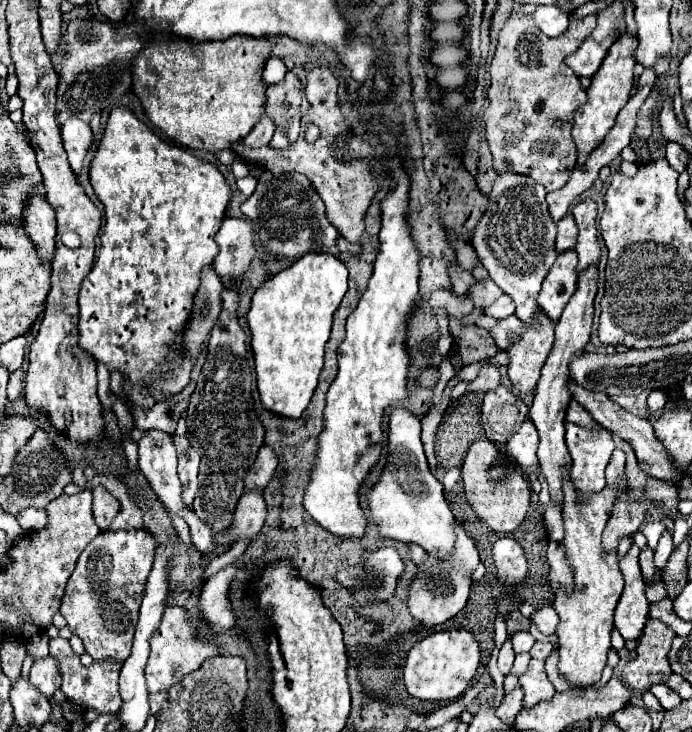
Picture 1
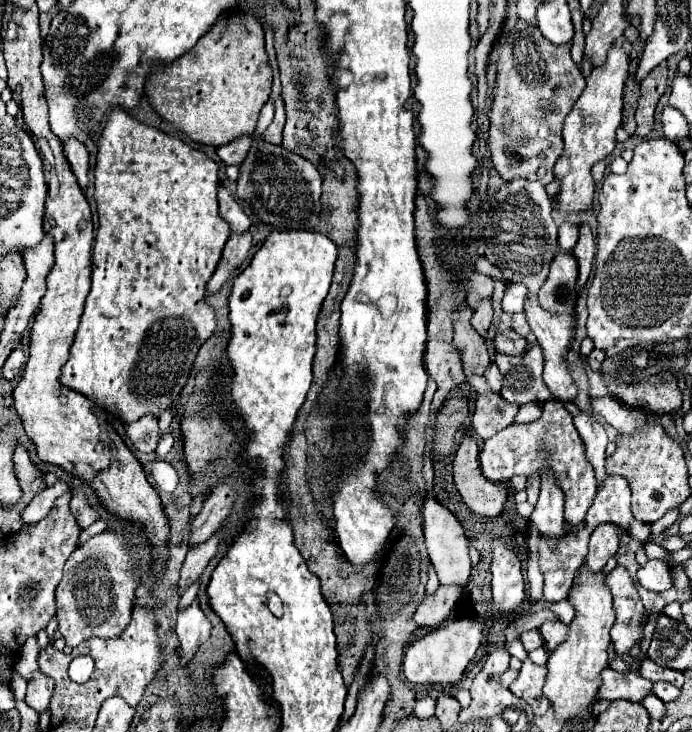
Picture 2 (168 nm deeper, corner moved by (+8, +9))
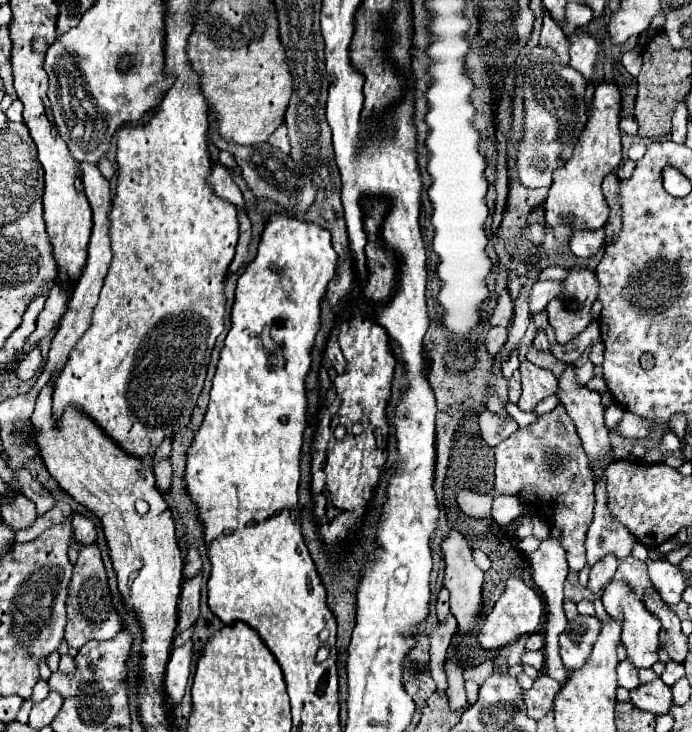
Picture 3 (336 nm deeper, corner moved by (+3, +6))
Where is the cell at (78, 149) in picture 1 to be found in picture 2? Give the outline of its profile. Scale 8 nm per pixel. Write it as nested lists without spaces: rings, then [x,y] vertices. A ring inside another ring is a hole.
[[[62,139],[62,147],[64,147],[64,155],[80,183],[82,189],[86,189],[88,185],[88,149],[84,143],[80,143],[78,139]]]

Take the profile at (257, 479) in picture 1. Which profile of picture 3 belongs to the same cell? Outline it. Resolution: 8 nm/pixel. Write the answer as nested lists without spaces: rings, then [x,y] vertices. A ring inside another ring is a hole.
[[[189,546],[187,556],[185,556],[183,578],[189,580],[189,578],[193,578],[193,574],[199,574],[199,572],[201,572],[201,558],[199,558],[199,552],[197,552],[195,546]]]

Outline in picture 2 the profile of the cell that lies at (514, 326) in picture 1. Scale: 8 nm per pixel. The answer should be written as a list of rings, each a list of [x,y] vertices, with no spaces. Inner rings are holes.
[[[514,313],[514,323],[512,323],[512,329],[514,329],[518,335],[522,335],[522,337],[526,337],[526,335],[530,333],[530,327],[528,327],[528,323],[526,323],[524,313]]]

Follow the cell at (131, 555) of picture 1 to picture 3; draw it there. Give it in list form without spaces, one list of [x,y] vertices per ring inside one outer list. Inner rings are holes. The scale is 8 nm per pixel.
[[[97,544],[81,546],[79,560],[73,566],[73,578],[69,584],[67,596],[67,626],[65,626],[65,642],[71,648],[81,648],[89,640],[111,640],[117,632],[123,630],[121,618],[117,616],[111,604],[111,592],[107,586],[107,576],[101,560],[101,550]]]

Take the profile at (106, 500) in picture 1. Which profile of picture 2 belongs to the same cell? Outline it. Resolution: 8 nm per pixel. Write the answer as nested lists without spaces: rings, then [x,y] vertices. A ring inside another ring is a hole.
[[[76,493],[70,501],[70,509],[74,513],[74,517],[78,519],[78,525],[82,529],[86,529],[90,523],[94,523],[98,519],[98,513],[94,511],[94,507],[88,503],[86,495],[84,493]]]

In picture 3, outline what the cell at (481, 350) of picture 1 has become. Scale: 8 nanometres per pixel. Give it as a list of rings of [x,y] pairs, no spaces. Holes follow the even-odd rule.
[[[531,348],[529,354],[527,354],[527,360],[533,362],[535,366],[541,366],[545,370],[551,370],[557,378],[561,376],[561,370],[565,370],[565,364],[561,360],[557,360],[551,352],[537,352],[535,348]]]

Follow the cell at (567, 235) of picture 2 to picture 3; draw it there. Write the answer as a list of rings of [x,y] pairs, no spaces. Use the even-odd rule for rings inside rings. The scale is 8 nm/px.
[[[579,230],[571,238],[571,252],[579,258],[589,258],[605,244],[605,230]]]

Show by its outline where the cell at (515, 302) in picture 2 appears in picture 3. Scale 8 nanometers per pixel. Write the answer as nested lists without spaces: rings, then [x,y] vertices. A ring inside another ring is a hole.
[[[541,280],[533,286],[531,290],[531,296],[529,296],[529,306],[531,306],[531,312],[541,312],[545,310],[545,306],[557,298],[557,294],[561,294],[561,288],[563,288],[563,282],[561,280]]]

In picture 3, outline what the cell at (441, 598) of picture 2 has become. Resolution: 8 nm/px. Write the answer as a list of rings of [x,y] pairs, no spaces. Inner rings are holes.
[[[453,616],[447,618],[447,622],[439,622],[433,630],[431,638],[431,660],[429,660],[429,670],[431,678],[437,684],[437,690],[447,690],[447,674],[445,674],[445,656],[447,656],[447,646],[451,642],[451,636],[457,630],[457,622]]]

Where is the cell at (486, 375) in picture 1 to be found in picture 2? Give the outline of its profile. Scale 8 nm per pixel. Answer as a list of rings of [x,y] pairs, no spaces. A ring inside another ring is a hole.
[[[494,363],[484,371],[484,379],[488,381],[488,385],[490,385],[492,391],[500,391],[500,379],[502,379],[502,375],[500,375],[500,371],[498,371],[498,367]]]

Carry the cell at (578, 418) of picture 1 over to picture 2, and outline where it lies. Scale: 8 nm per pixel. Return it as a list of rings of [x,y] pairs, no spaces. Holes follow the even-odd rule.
[[[580,411],[576,417],[574,417],[574,425],[586,445],[586,457],[588,461],[592,463],[594,467],[594,473],[596,473],[596,479],[598,483],[602,483],[602,479],[606,477],[606,469],[604,469],[604,449],[608,445],[608,437],[606,437],[606,431],[604,427],[586,411]]]

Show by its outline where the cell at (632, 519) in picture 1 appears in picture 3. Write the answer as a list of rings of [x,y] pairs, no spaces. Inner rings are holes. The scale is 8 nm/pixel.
[[[605,556],[605,558],[601,558],[601,560],[591,568],[587,588],[589,588],[593,594],[603,592],[603,588],[611,582],[615,570],[617,570],[617,560],[615,560],[613,556]]]

